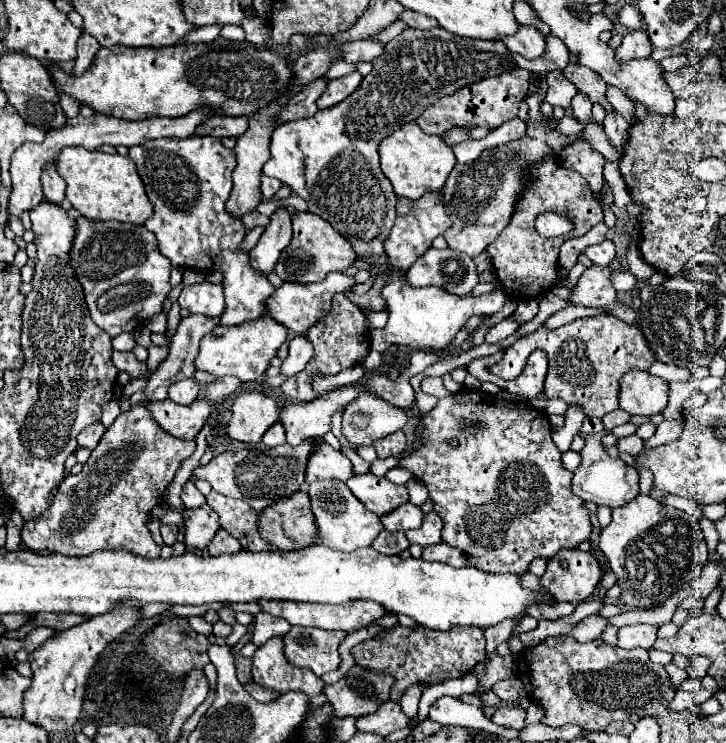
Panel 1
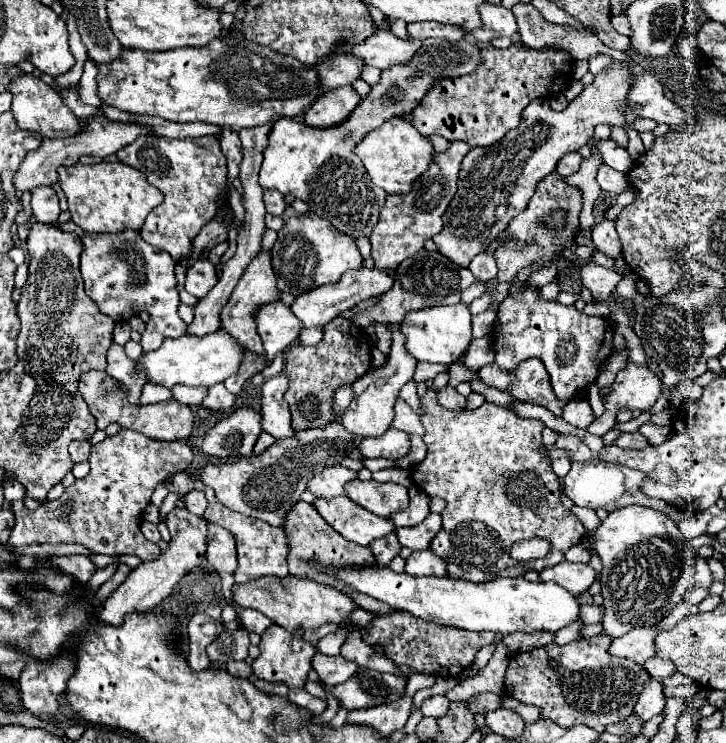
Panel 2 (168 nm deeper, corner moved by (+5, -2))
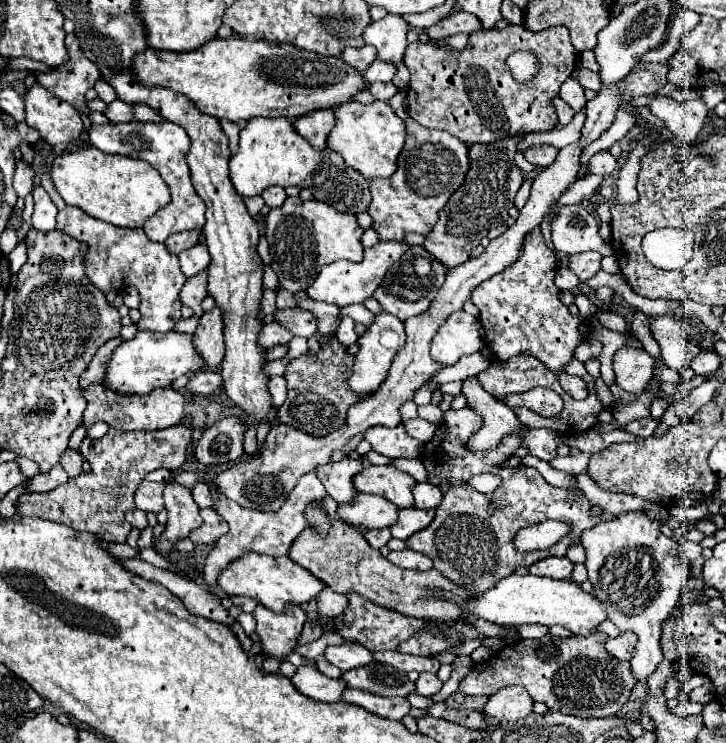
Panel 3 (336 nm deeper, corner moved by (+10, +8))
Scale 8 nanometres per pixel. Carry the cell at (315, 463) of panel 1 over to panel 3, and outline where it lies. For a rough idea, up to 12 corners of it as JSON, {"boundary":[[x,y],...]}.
{"boundary":[[344,458],[318,466],[316,476],[336,502],[356,494],[352,476],[364,466]]}

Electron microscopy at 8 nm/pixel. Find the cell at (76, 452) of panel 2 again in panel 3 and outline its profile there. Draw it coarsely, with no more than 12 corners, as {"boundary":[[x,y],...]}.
{"boundary":[[66,448],[60,456],[62,468],[74,478],[82,472],[82,454]]}

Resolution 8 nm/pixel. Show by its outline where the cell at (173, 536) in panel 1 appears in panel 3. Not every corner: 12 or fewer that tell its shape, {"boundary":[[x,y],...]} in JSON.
{"boundary":[[128,510],[126,520],[142,530],[148,526],[144,510]]}

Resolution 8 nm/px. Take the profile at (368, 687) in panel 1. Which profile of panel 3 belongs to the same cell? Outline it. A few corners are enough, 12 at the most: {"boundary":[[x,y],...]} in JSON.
{"boundary":[[380,662],[348,670],[348,688],[378,696],[408,696],[406,672]]}

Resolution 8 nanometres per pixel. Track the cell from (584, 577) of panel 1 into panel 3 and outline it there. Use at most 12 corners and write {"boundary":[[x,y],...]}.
{"boundary":[[552,556],[532,564],[534,576],[568,580],[574,564],[566,556]]}

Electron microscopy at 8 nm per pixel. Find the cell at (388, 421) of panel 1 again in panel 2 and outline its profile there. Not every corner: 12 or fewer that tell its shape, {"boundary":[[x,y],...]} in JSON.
{"boundary":[[393,330],[387,364],[351,386],[343,426],[361,438],[387,432],[417,360]]}

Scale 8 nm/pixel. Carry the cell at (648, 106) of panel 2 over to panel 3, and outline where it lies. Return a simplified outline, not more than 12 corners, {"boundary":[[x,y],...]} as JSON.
{"boundary":[[654,96],[650,112],[676,136],[696,144],[708,116],[702,98]]}

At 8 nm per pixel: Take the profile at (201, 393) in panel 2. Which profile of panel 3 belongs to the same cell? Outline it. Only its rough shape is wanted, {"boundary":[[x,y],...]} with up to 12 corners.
{"boundary":[[198,372],[186,388],[194,394],[210,394],[222,384],[218,372]]}

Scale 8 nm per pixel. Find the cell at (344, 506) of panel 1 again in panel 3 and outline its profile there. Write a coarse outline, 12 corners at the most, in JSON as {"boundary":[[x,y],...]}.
{"boundary":[[358,492],[338,504],[336,516],[354,528],[386,528],[398,508]]}

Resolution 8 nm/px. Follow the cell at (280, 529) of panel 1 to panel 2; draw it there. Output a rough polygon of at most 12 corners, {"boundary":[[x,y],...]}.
{"boundary":[[307,502],[287,518],[289,574],[345,592],[385,616],[387,604],[355,592],[323,568],[375,564],[367,546],[345,540]]}

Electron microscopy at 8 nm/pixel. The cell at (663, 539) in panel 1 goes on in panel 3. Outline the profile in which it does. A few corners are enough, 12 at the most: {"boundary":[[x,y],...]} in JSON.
{"boundary":[[624,512],[584,530],[586,568],[608,620],[638,634],[646,684],[660,622],[690,578],[660,520]]}

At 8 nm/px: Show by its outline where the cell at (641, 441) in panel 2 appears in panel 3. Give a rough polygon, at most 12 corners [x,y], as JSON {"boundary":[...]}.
{"boundary":[[640,418],[624,426],[636,438],[654,436],[658,422]]}

